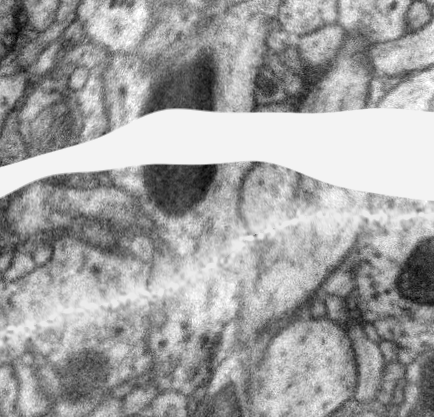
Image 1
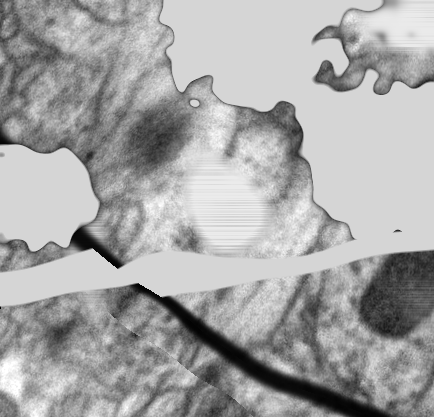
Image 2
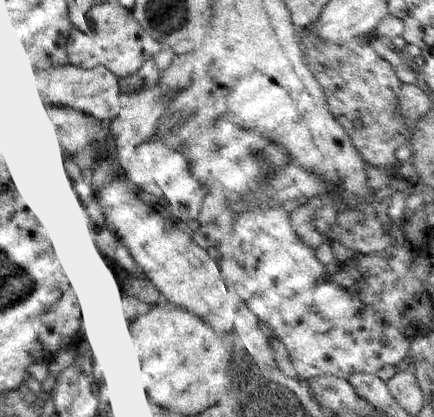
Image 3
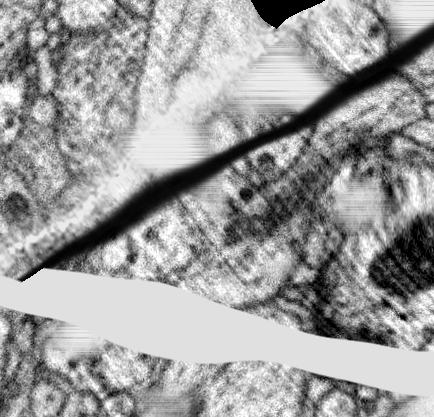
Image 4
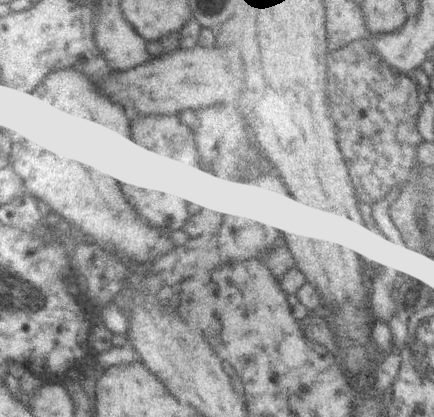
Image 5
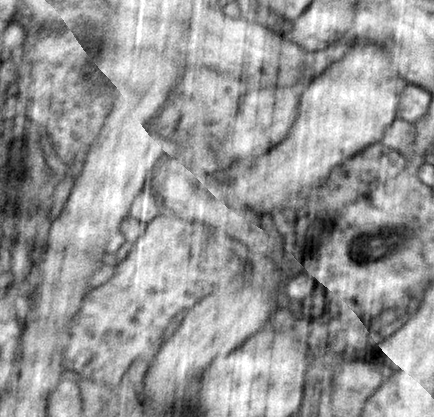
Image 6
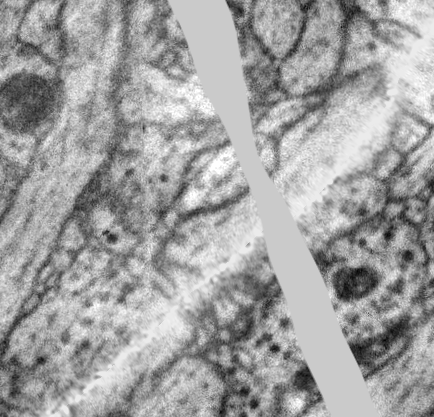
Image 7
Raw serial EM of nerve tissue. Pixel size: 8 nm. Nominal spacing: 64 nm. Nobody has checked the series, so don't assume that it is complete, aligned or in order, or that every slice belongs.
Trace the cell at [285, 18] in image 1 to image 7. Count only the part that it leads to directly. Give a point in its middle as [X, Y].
[280, 20]

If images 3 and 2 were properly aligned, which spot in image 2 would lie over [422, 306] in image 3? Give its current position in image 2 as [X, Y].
[77, 331]

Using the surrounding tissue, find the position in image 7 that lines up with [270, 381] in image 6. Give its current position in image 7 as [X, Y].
[193, 404]

